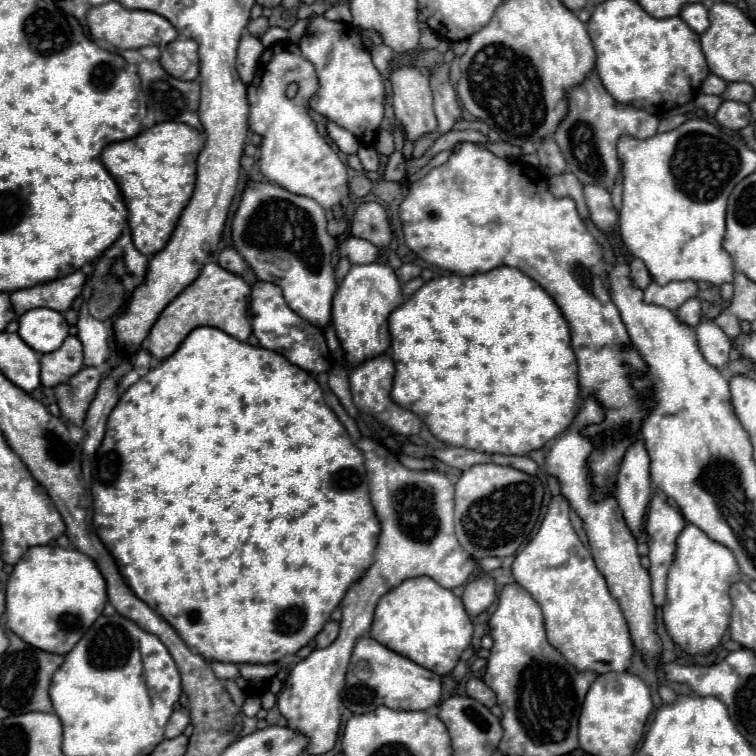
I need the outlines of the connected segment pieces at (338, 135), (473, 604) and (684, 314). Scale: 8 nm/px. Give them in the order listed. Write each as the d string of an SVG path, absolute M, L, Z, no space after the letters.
M328 122L326 128L328 128L328 136L338 144L338 148L340 148L344 154L356 154L356 152L358 152L358 148L360 148L362 142L360 142L352 132L344 130L342 126L338 126L338 124L334 124L334 122Z
M480 576L472 582L466 584L464 594L462 594L462 602L464 608L470 616L478 616L484 610L488 610L488 606L496 600L496 584L490 576Z
M698 298L686 300L686 302L676 310L676 316L680 318L680 322L684 322L684 324L688 324L688 326L696 326L696 324L700 322L700 316L702 316L700 300L698 300Z

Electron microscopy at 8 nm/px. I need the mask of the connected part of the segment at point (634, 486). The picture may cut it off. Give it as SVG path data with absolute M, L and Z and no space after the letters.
M634 438L620 462L614 488L614 496L620 504L626 524L634 534L640 532L644 512L648 508L648 496L652 496L652 492L654 488L650 482L650 458L642 438Z

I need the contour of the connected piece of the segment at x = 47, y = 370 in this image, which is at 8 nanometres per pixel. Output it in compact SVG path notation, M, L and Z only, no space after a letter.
M68 336L56 352L42 354L40 368L40 380L44 386L58 386L68 382L76 372L84 368L80 340L76 340L76 336Z

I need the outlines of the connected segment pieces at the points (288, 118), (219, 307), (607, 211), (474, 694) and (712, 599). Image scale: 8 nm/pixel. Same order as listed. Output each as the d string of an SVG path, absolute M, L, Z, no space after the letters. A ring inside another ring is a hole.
M282 40L282 42L276 42L272 44L270 48L264 50L264 54L260 56L260 64L258 64L258 72L256 72L256 78L254 82L248 86L248 102L250 102L250 128L262 136L262 146L260 146L260 172L272 180L274 184L294 192L294 194L300 194L300 196L308 196L312 200L316 200L324 210L326 210L326 216L328 216L328 232L332 236L338 236L342 232L348 230L348 220L334 220L334 214L332 214L332 208L342 204L346 206L350 200L348 200L348 172L346 172L346 166L344 162L338 158L338 154L334 152L334 148L320 136L318 128L316 128L316 122L310 118L308 114L308 102L310 98L316 94L318 90L318 78L316 78L316 72L314 72L314 66L300 54L300 48L298 44L290 42L290 40ZM290 82L298 82L300 90L294 98L286 98L284 90Z
M208 262L202 268L200 276L162 310L162 314L150 328L144 346L156 360L164 360L172 352L176 352L180 342L198 326L220 328L222 332L244 342L252 334L248 302L250 302L250 286L242 280L242 276L224 270L216 262Z
M586 184L584 196L586 196L586 204L590 210L592 222L602 230L610 230L618 222L618 214L612 206L610 192L598 184Z
M470 678L466 682L466 694L478 702L482 702L484 706L492 708L496 704L496 694L480 680L480 678Z
M686 524L676 538L674 562L668 572L666 604L662 606L664 624L670 638L688 654L708 654L712 648L716 648L730 622L730 586L740 580L742 572L732 550L708 538L698 526Z

